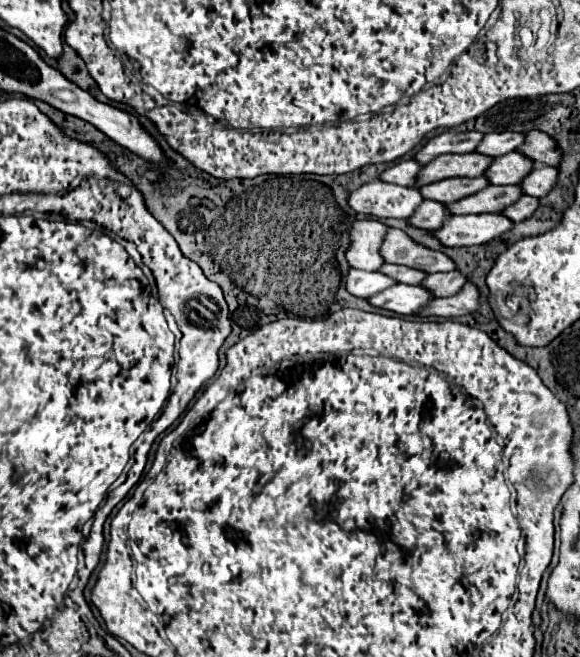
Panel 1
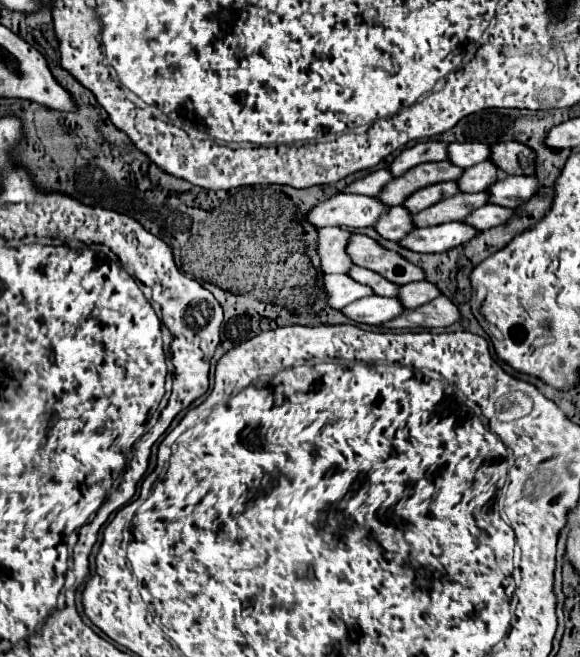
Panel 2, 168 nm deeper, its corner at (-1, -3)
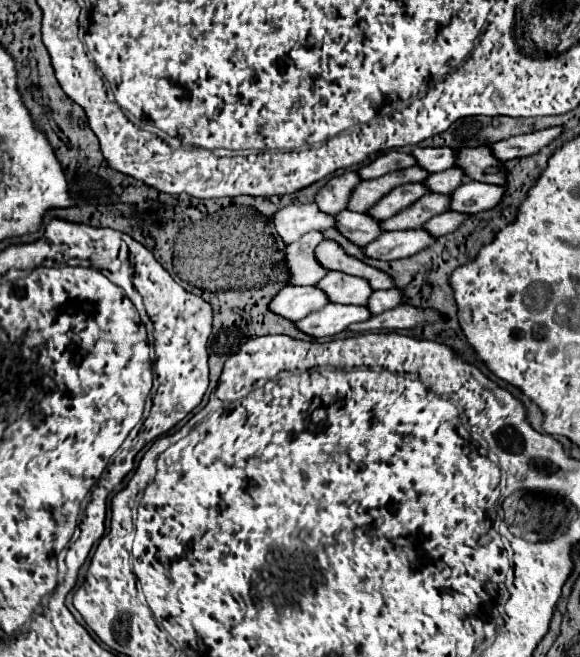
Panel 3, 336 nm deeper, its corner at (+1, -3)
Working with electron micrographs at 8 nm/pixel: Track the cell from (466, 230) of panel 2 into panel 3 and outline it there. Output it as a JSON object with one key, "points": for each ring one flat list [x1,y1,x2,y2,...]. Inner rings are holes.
{"points":[[422,228,402,230,402,232,382,232,376,240,366,244,362,250,366,258,400,260,400,258,408,258,414,252,420,252,432,240,434,236,430,236]]}

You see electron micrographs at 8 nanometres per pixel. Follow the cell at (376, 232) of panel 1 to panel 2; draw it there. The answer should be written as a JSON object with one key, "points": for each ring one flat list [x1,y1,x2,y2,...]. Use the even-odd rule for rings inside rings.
{"points":[[332,226,332,228,322,228,318,234,318,242,320,242,320,258,322,258,322,270,326,274,334,274,334,272,350,272,350,268,354,266,346,246,350,242,352,232]]}

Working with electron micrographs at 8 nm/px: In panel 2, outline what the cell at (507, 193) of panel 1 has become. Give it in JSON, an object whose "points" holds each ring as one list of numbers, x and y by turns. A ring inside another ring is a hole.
{"points":[[478,192,478,194,456,194,448,200,440,200,432,208,426,208,416,214,416,226,436,226,444,222,462,222,466,216,470,216,476,208,490,204,488,192]]}

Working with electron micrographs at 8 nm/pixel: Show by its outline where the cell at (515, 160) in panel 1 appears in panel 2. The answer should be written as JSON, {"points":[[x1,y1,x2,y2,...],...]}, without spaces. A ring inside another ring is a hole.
{"points":[[486,160,484,164,476,164,468,168,464,176,460,176,458,184,462,192,484,192,498,180,498,176,500,176,500,168,492,160]]}

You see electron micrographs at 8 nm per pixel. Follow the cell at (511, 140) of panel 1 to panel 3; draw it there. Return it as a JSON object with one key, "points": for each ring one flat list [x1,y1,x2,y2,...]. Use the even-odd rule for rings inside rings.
{"points":[[414,148,410,152,416,164,426,172,442,172,454,166,454,150,452,148]]}

